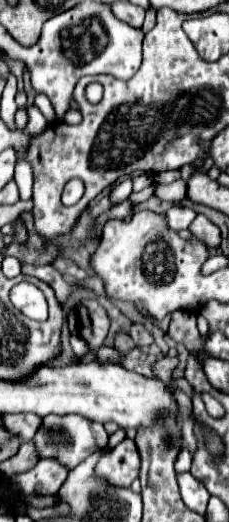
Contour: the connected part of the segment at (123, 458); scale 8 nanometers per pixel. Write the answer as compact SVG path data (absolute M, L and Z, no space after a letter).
M123 439L109 455L101 457L95 475L105 479L111 487L131 487L139 477L141 457L133 439Z

